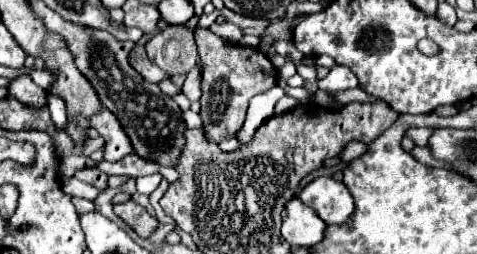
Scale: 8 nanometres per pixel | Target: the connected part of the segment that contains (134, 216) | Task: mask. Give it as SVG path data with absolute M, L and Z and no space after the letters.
M128 200L124 204L114 204L114 212L140 236L140 238L150 238L156 228L158 228L158 220L152 218L146 208L142 208L140 204Z

